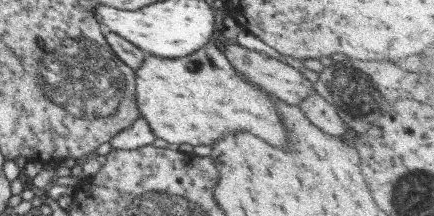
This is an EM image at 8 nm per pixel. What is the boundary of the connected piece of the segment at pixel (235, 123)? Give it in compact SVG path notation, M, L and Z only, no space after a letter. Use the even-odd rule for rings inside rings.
M212 39L198 51L184 57L174 59L146 55L142 63L135 70L134 75L134 103L138 117L144 119L150 131L167 144L188 144L190 146L212 146L216 139L224 137L232 131L248 131L256 137L260 135L262 141L270 145L284 147L287 131L282 125L274 103L262 91L242 81L235 69L229 64L225 55L213 44Z

